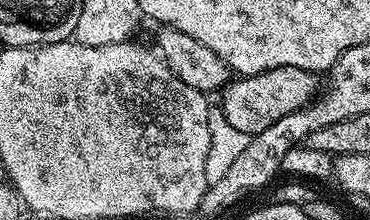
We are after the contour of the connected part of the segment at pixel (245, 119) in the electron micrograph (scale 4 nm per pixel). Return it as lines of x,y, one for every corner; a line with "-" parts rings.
281,67
255,75
243,75
222,88
220,109
228,123
240,129
240,133
248,136
264,133
264,129
280,121
280,117
288,117
288,113
296,113
296,109
310,106
320,91
318,79
319,76
315,72
295,67

